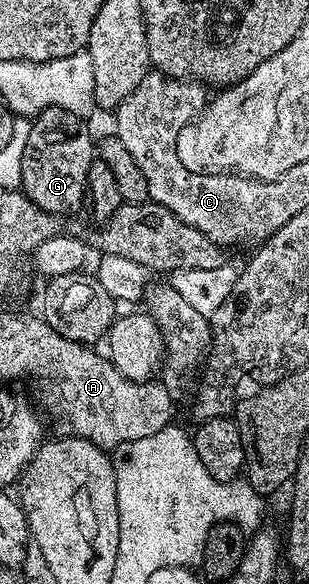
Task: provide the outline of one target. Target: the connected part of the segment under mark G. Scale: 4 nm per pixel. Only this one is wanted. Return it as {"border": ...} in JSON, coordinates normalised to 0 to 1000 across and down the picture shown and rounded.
{"border":[[[201,183],[139,187],[94,211],[65,325],[126,358],[188,372],[265,360],[275,344],[282,289],[294,289],[307,271],[307,238],[301,245],[275,211],[265,199]]]}

